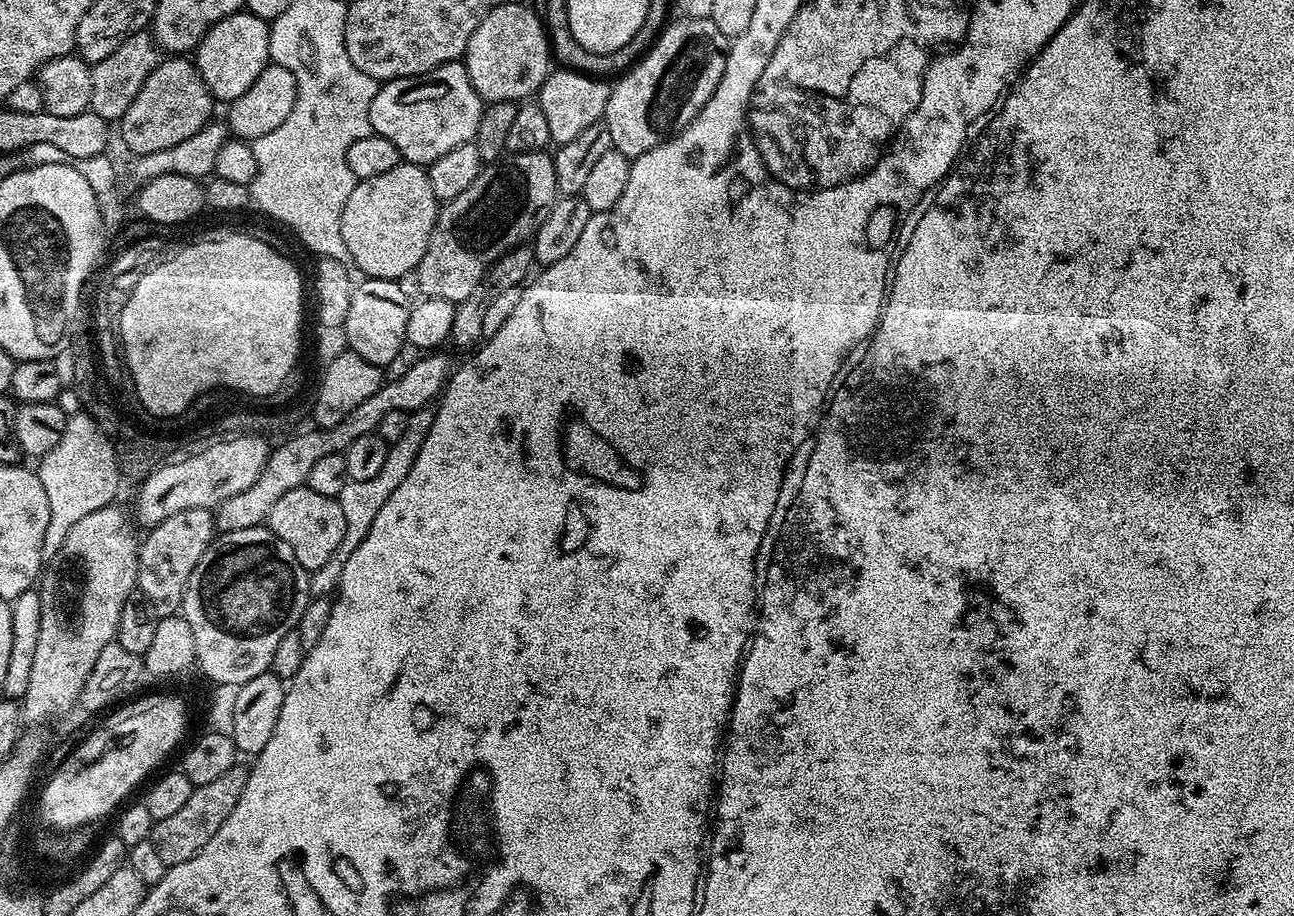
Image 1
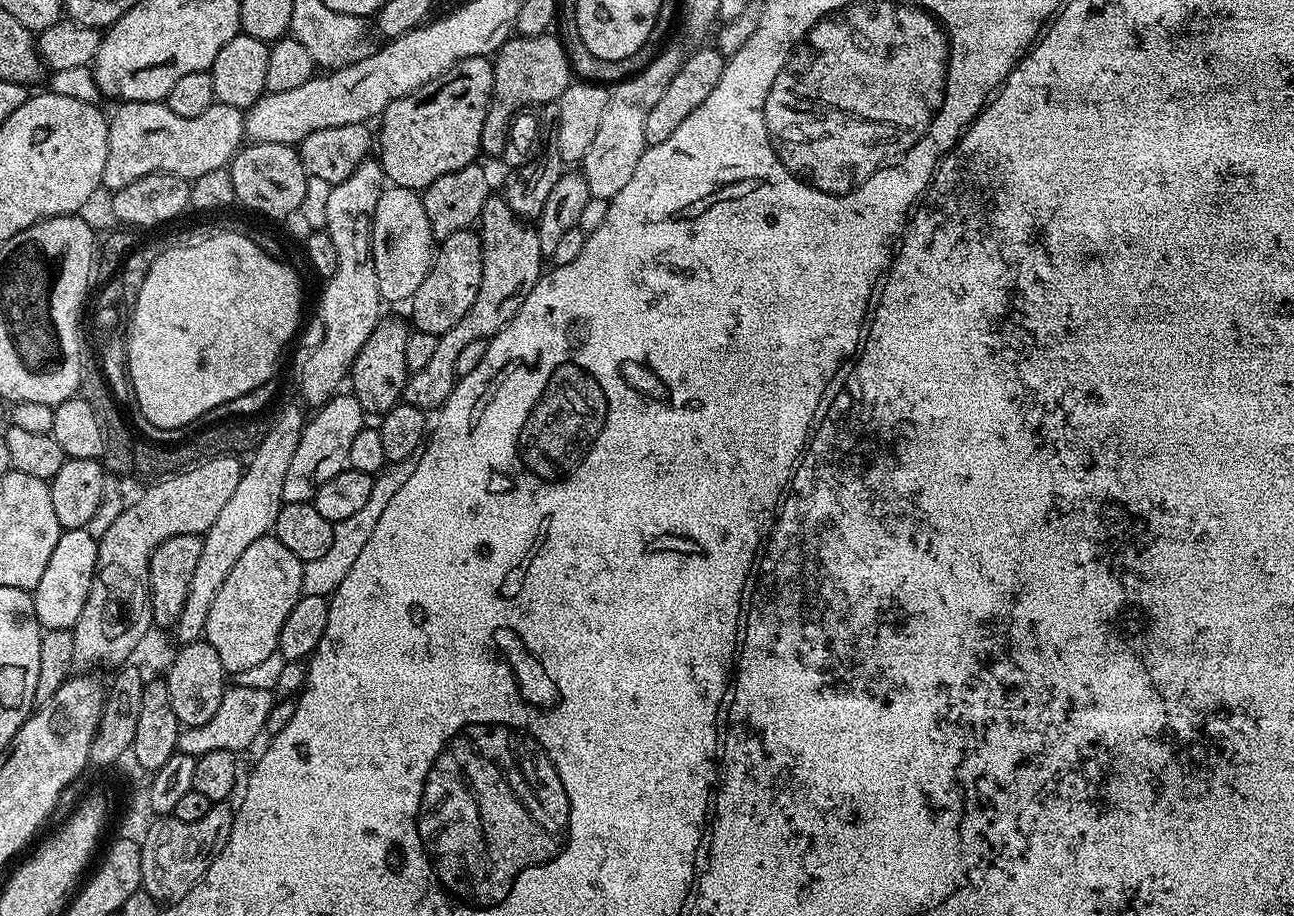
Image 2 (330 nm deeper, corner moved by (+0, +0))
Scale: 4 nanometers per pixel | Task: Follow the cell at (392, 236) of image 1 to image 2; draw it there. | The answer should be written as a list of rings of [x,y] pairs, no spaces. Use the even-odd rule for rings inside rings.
[[[392,188],[381,195],[374,206],[374,222],[370,230],[374,286],[381,301],[388,306],[400,306],[411,301],[414,290],[432,268],[438,238],[430,230],[421,193],[405,188]]]

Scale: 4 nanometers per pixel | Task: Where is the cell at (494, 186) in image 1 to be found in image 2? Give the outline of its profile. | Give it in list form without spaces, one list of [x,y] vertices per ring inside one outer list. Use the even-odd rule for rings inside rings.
[[[476,222],[460,226],[454,234],[437,243],[432,268],[418,290],[414,290],[408,308],[415,331],[439,338],[454,326],[454,322],[458,322],[458,318],[462,318],[462,314],[466,314],[466,310],[470,310],[470,302],[474,302],[474,294],[478,294],[480,285],[483,245],[484,228]]]

